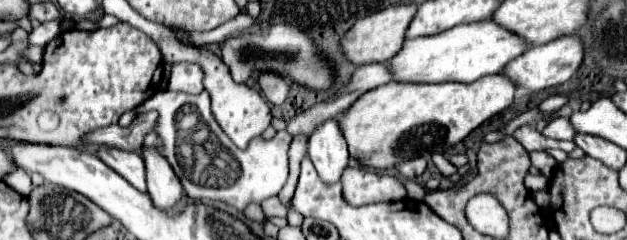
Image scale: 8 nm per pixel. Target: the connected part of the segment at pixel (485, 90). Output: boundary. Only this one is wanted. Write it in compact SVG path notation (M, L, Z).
M502 74L494 76L482 76L474 84L402 84L402 82L388 82L380 88L368 90L362 94L338 120L340 132L344 134L350 150L350 158L358 160L364 166L388 170L396 164L412 158L426 158L428 152L442 152L446 146L454 146L460 140L464 140L474 128L478 128L482 122L492 118L494 114L506 110L514 100L516 86L504 78Z

